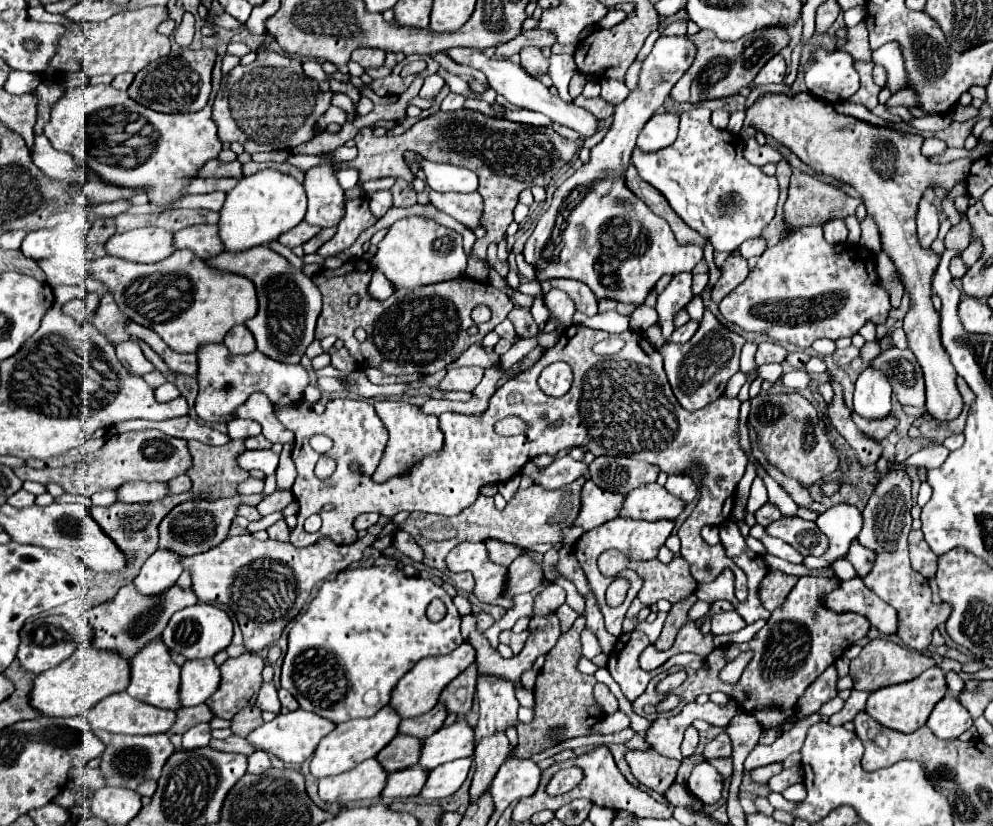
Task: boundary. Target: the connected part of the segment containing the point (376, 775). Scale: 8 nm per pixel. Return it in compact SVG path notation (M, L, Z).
M366 759L358 767L334 775L334 777L324 777L320 779L318 785L318 795L326 803L348 803L348 801L364 801L364 799L374 799L380 795L384 783L386 783L386 773L380 767L376 759Z

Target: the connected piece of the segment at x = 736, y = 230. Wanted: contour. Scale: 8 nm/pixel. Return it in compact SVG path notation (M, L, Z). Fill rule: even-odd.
M696 107L680 115L678 139L658 153L642 153L636 149L632 153L632 163L636 165L640 177L654 185L670 203L670 207L682 217L682 221L706 237L716 251L734 251L740 243L756 239L762 235L766 225L772 221L778 203L778 181L766 175L760 167L746 161L742 155L742 137L716 129L710 125L710 109Z

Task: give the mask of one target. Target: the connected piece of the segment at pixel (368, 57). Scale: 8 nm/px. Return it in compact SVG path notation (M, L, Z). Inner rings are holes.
M356 49L352 53L352 61L360 63L364 69L370 69L370 67L380 67L384 63L384 51L380 49Z

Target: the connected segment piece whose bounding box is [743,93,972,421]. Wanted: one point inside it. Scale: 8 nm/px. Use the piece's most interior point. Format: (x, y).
(885, 165)

